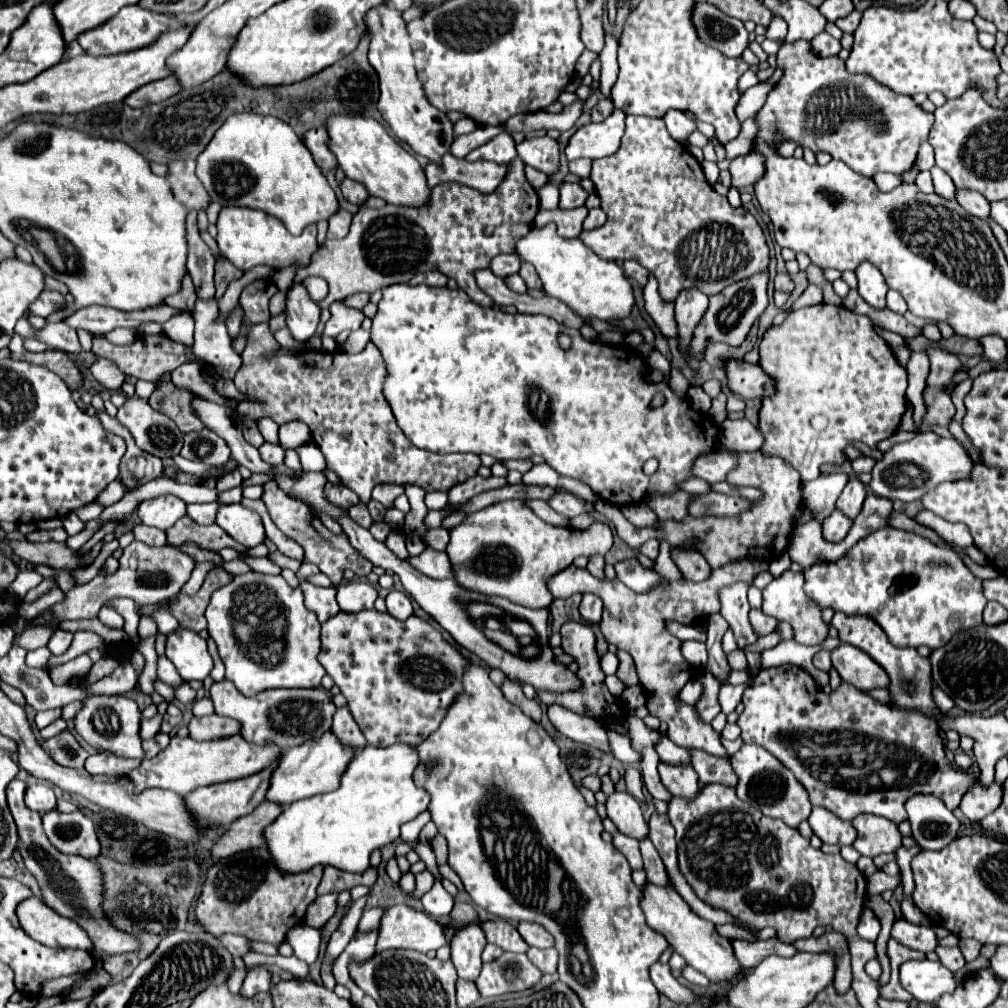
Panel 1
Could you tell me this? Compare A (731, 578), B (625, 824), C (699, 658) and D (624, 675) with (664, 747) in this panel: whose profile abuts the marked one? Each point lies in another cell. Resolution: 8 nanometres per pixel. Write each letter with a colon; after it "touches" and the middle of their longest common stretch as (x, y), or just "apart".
A: touches (670, 739)
B: apart
C: apart
D: apart

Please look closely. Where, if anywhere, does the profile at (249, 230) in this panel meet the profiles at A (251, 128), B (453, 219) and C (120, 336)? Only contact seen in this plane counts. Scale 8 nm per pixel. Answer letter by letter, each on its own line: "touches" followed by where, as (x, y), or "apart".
A: touches (272, 215)
B: touches (310, 259)
C: apart

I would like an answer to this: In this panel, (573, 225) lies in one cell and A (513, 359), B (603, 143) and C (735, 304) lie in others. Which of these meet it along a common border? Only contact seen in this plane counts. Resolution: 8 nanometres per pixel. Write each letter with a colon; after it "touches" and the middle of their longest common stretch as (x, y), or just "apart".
A: apart
B: apart
C: apart

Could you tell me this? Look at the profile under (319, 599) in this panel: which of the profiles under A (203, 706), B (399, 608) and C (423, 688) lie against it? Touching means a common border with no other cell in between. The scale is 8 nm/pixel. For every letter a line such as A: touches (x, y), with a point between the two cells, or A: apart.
A: apart
B: apart
C: touches (332, 616)

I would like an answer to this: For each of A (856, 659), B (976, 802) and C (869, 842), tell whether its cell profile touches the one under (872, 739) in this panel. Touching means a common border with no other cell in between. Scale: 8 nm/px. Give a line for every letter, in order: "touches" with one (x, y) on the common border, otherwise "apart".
A: touches (854, 686)
B: touches (966, 791)
C: touches (877, 814)

